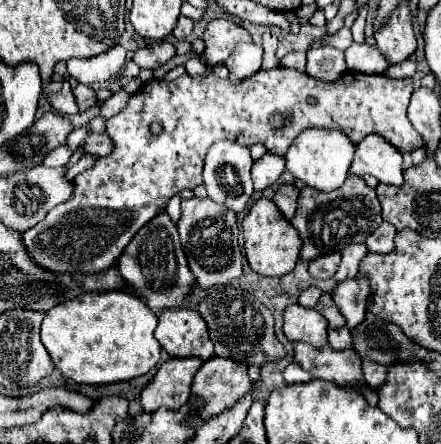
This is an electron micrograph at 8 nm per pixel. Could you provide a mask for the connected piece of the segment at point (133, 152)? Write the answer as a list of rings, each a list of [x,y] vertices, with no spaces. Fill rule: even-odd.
[[[274,67],[260,69],[256,75],[230,81],[218,79],[214,73],[208,75],[190,75],[184,73],[174,81],[150,79],[142,85],[138,93],[128,99],[128,105],[114,117],[106,119],[106,133],[114,143],[110,155],[96,159],[94,167],[82,171],[74,179],[72,199],[54,207],[36,227],[26,231],[24,245],[28,247],[30,257],[44,269],[56,273],[96,273],[112,267],[130,239],[160,211],[164,211],[168,199],[178,195],[184,189],[194,189],[202,185],[202,165],[204,155],[212,143],[220,139],[236,141],[244,147],[262,143],[268,153],[284,155],[290,143],[306,129],[338,129],[358,145],[366,135],[378,133],[388,139],[400,151],[414,151],[422,147],[424,141],[420,133],[412,127],[406,109],[412,95],[412,79],[390,81],[382,75],[364,75],[348,71],[334,83],[318,81],[298,69]],[[150,123],[160,123],[162,133],[152,135]]]

